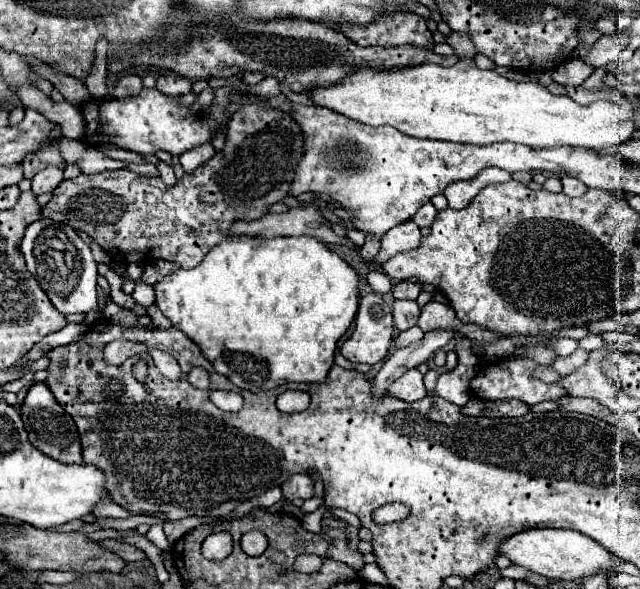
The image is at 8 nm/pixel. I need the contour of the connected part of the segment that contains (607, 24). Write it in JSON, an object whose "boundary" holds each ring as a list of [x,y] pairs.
{"boundary":[[[604,16],[604,18],[598,18],[594,28],[602,34],[602,36],[612,36],[616,32],[616,18],[614,16]]]}

